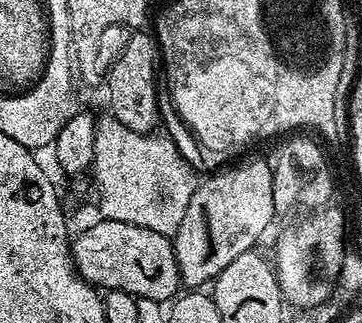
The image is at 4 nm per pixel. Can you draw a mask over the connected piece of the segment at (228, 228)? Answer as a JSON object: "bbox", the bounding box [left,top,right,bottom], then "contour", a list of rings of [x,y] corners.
{"bbox":[171,159,273,289],"contour":[[[248,159],[214,170],[198,182],[187,211],[183,213],[183,221],[171,237],[181,282],[186,288],[201,289],[212,284],[218,273],[227,269],[239,253],[254,250],[261,234],[273,223],[273,169],[270,160]]]}

